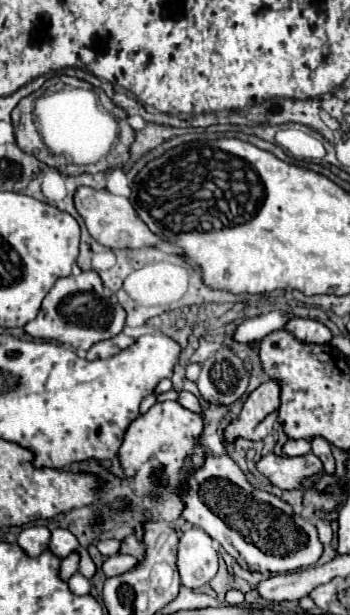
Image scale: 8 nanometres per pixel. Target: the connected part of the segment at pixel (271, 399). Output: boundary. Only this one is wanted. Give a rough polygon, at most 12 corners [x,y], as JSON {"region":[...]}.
{"region":[[267,379],[223,431],[223,443],[259,441],[271,433],[279,383]]}

